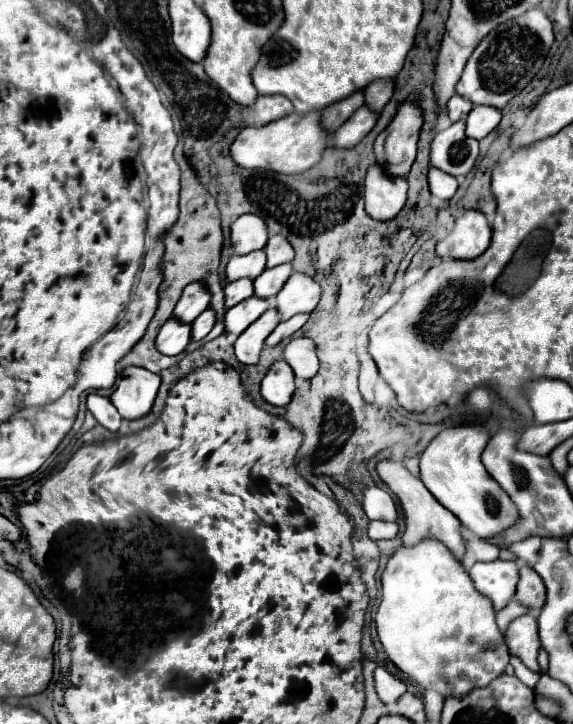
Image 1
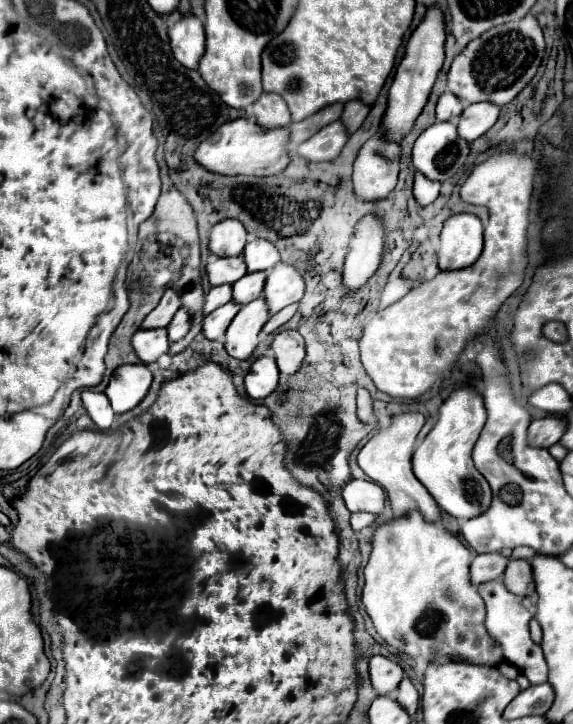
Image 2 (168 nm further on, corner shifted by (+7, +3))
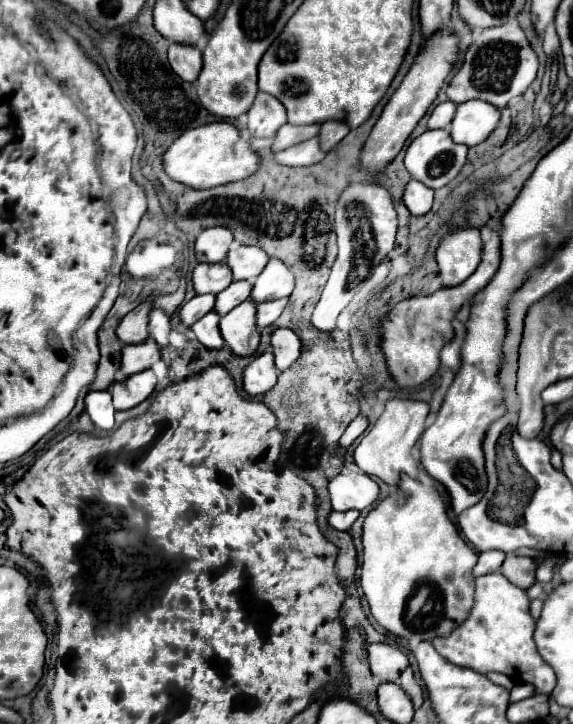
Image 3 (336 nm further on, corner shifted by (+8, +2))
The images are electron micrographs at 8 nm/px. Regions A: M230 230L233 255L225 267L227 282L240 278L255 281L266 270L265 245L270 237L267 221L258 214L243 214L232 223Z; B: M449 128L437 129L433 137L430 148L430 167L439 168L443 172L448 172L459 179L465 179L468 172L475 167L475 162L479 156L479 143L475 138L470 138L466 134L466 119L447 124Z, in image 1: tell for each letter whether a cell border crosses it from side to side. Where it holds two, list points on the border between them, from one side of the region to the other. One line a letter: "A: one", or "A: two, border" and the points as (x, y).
A: two, border (264, 249), (255, 249), (243, 254), (233, 254)
B: one

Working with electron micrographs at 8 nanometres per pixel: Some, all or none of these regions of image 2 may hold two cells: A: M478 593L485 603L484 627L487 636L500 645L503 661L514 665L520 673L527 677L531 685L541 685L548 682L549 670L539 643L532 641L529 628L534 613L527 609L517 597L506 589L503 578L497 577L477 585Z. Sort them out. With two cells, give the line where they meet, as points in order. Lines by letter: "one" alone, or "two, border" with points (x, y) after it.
A: one

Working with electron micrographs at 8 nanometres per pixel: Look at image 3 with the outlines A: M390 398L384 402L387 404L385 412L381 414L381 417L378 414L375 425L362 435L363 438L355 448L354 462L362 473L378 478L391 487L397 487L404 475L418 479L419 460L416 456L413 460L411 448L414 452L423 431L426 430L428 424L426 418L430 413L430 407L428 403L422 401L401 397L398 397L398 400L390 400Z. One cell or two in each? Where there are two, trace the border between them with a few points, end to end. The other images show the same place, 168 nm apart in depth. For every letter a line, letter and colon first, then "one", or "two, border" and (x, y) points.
A: one

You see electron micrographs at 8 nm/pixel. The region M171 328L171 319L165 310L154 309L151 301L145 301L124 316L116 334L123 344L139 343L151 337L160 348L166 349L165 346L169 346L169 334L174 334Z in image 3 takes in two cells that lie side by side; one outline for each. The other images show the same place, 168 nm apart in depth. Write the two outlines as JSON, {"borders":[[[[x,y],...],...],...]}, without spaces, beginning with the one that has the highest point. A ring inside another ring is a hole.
{"borders":[[[[145,301],[135,307],[129,314],[126,314],[116,331],[120,342],[123,342],[123,344],[135,344],[150,338],[148,315],[151,314],[153,309],[151,301]]],[[[159,308],[153,309],[148,315],[148,333],[151,338],[155,339],[160,348],[166,349],[169,346],[169,334],[173,336],[170,316],[165,310]]]]}

